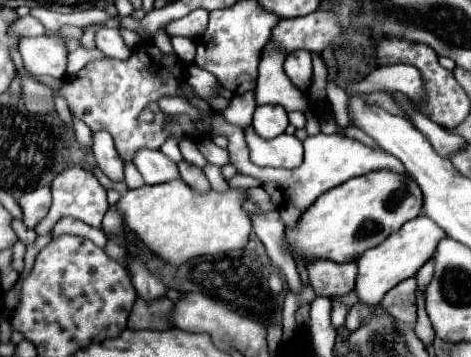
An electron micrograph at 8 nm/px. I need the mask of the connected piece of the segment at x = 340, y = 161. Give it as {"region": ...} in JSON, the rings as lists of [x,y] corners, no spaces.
{"region":[[[217,112],[211,114],[211,124],[199,126],[199,128],[205,130],[207,134],[211,134],[211,136],[213,134],[225,134],[229,138],[229,148],[227,150],[231,154],[231,164],[237,168],[237,172],[257,178],[261,182],[261,186],[265,188],[265,192],[269,194],[271,202],[273,202],[273,194],[277,194],[279,204],[291,204],[295,208],[307,208],[317,200],[317,196],[321,196],[329,188],[335,188],[335,186],[343,184],[349,178],[363,176],[363,174],[373,172],[373,170],[391,170],[391,172],[395,172],[403,178],[411,178],[409,172],[405,170],[405,166],[401,164],[401,160],[397,160],[395,156],[391,156],[387,152],[381,152],[381,150],[367,148],[359,140],[345,138],[345,136],[339,136],[339,134],[323,134],[321,132],[317,136],[307,136],[305,142],[303,142],[303,146],[305,146],[303,164],[295,170],[281,170],[281,168],[261,168],[261,166],[253,164],[251,158],[249,158],[247,142],[245,142],[245,130],[227,124],[221,116],[217,116]]]}

